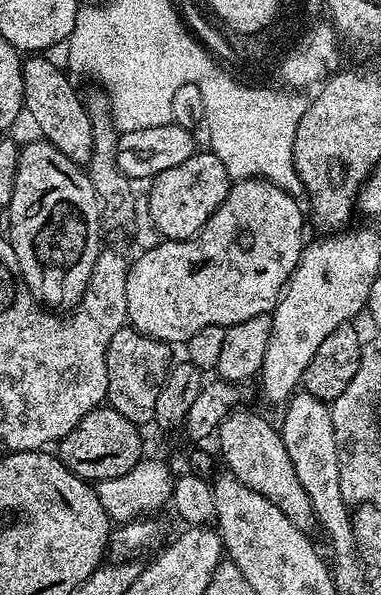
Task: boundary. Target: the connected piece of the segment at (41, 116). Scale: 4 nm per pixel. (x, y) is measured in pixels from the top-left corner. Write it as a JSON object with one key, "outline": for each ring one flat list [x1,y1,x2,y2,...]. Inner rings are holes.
{"outline":[[33,54,33,56,24,61,21,65,21,73,25,79,25,106,24,111,33,115,33,120,37,123,37,128,42,137,53,144,63,154,67,154,67,158,71,158,71,162,85,166,88,165,91,154,93,153,93,117,87,107,83,96,73,89,71,81,65,77,65,72,61,68,56,68,51,61,48,60,48,55]]}

